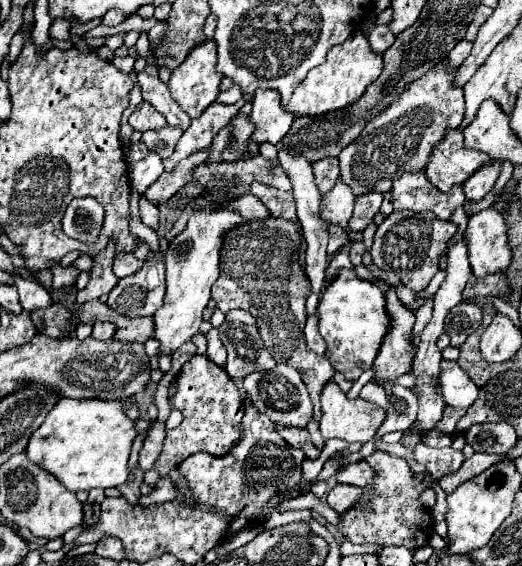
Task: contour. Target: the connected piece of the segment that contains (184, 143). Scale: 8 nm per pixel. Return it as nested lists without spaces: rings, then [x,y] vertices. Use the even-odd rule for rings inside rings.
[[[213,102],[199,118],[195,118],[191,122],[189,130],[179,138],[175,152],[163,160],[164,170],[172,171],[175,164],[178,164],[183,158],[187,158],[191,152],[197,152],[199,148],[205,148],[207,144],[211,144],[215,134],[229,124],[233,114],[239,112],[239,106],[241,104],[227,106],[227,104]]]

